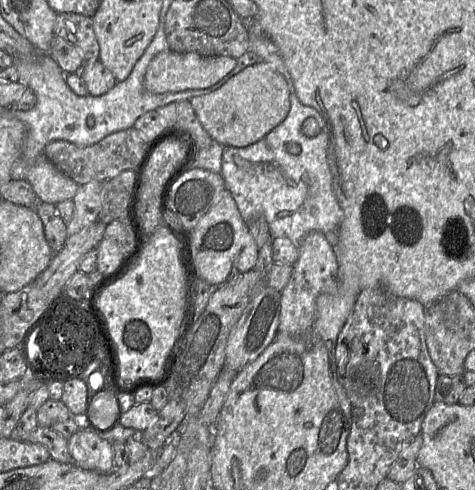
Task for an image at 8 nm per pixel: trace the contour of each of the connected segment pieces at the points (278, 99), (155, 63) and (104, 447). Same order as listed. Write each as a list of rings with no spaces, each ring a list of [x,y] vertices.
[[[266,62],[244,68],[219,89],[190,99],[202,127],[223,147],[247,147],[265,137],[287,116],[290,92],[284,76]]]
[[[169,49],[158,53],[149,63],[144,87],[152,94],[209,88],[230,73],[235,68],[236,62],[235,58],[228,56],[204,57],[197,53],[177,53]]]
[[[86,425],[78,430],[68,439],[68,450],[72,463],[85,469],[107,474],[114,470],[114,458],[112,443],[100,437],[98,432],[91,425]]]

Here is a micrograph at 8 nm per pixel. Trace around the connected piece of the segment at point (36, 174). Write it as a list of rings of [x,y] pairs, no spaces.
[[[45,155],[38,157],[29,167],[25,179],[41,202],[58,204],[73,200],[79,185],[58,169]]]

